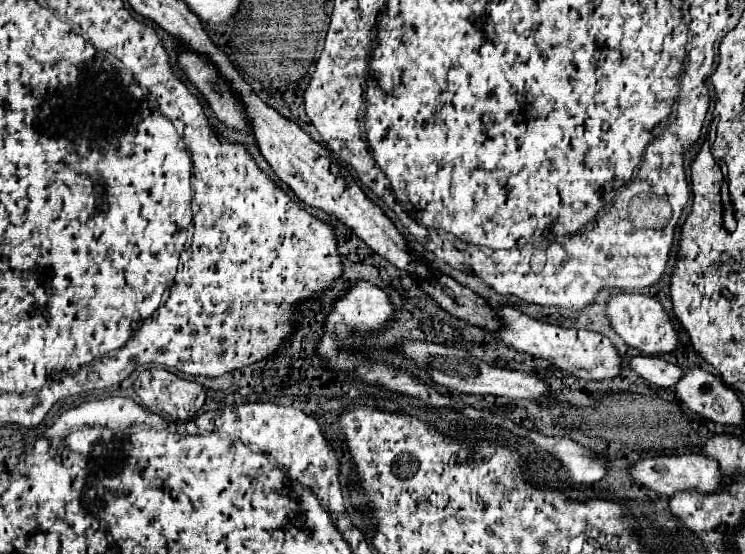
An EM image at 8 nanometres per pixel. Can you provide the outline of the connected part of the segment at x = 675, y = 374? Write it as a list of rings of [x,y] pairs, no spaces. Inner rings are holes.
[[[636,356],[630,360],[630,368],[660,388],[674,388],[682,378],[682,368],[654,356]]]

